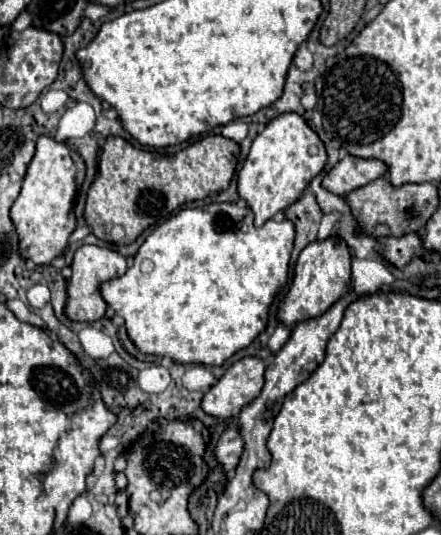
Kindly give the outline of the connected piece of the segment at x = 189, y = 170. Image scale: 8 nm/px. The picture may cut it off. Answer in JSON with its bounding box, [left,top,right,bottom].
[84,134,240,244]

